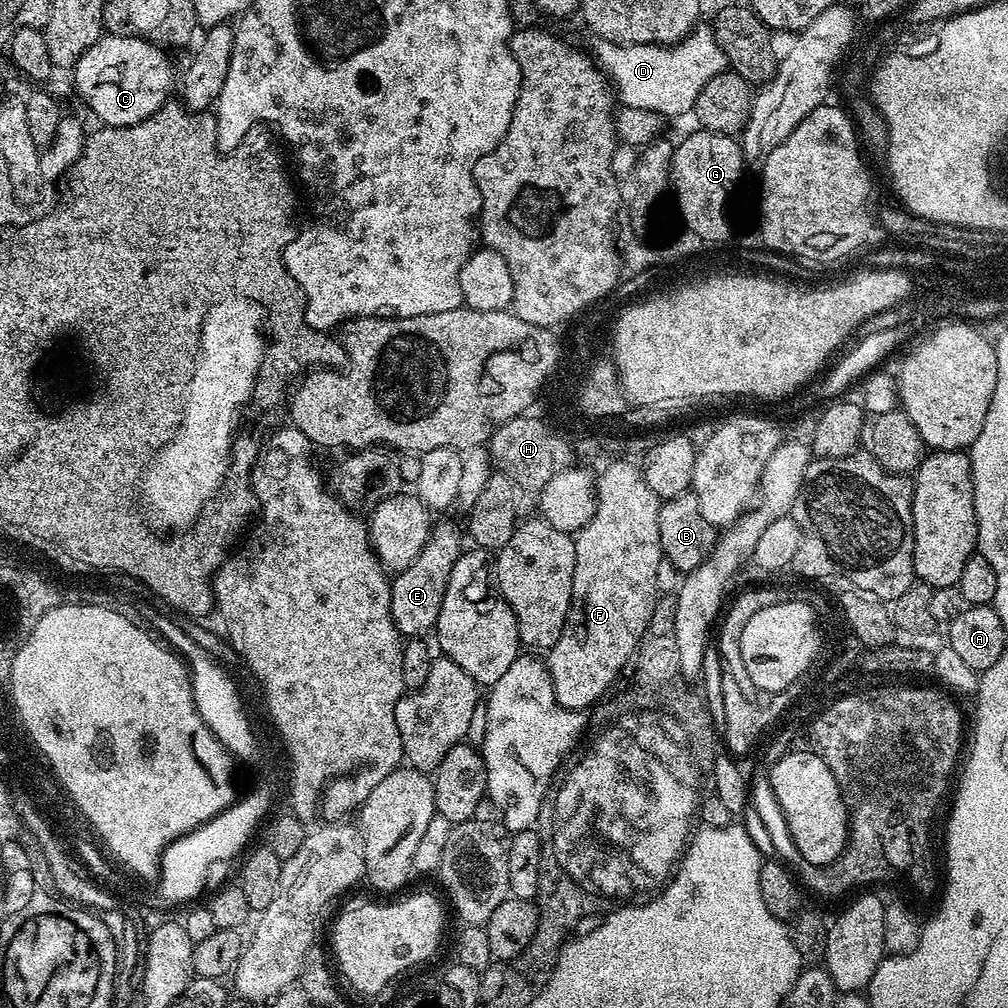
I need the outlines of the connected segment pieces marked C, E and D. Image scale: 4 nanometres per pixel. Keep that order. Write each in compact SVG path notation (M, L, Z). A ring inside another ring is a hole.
M105 34L101 36L98 42L94 42L94 46L90 46L90 50L86 50L86 54L82 54L82 58L78 58L78 62L71 69L70 75L72 75L73 82L76 83L77 92L88 103L89 110L100 119L99 123L101 125L110 128L129 128L131 124L137 124L146 118L150 118L163 104L169 103L171 96L168 95L172 92L172 60L163 51L165 49L159 43L142 36L114 36Z
M444 520L435 525L432 535L428 537L426 546L414 558L406 570L395 573L392 580L392 617L394 626L404 638L424 638L435 629L438 614L442 610L442 598L446 594L446 586L450 582L450 570L454 570L454 562L458 562L461 552L466 548L466 536L456 524Z
M697 26L683 40L671 46L663 44L611 44L608 40L602 39L597 39L595 43L595 57L598 59L601 69L606 73L619 103L626 108L656 112L662 118L684 116L687 112L689 115L696 107L698 94L702 94L704 87L715 76L725 71L730 64L722 46L718 46L716 33L711 27Z

